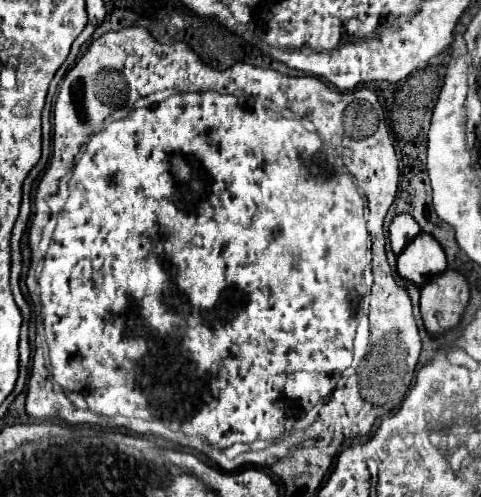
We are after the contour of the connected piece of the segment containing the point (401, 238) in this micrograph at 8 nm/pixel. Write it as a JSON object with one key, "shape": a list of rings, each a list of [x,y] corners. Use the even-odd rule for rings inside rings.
{"shape":[[[401,213],[397,217],[393,217],[391,227],[389,227],[389,239],[391,239],[391,251],[395,255],[399,255],[405,245],[409,241],[413,241],[417,235],[421,233],[419,225],[413,221],[413,217],[409,217],[407,213]]]}

